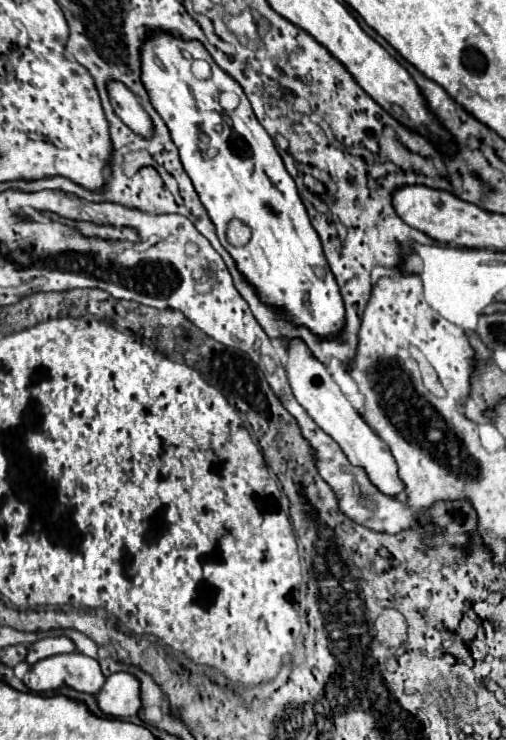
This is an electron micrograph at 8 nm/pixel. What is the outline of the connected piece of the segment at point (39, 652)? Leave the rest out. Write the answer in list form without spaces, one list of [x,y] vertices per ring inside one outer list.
[[[48,637],[48,639],[40,639],[34,645],[28,647],[28,655],[26,655],[26,663],[34,665],[40,659],[52,657],[52,655],[62,655],[62,653],[70,653],[74,651],[74,645],[70,639],[66,637]]]

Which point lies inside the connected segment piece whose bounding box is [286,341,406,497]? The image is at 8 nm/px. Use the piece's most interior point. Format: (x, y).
(314, 388)

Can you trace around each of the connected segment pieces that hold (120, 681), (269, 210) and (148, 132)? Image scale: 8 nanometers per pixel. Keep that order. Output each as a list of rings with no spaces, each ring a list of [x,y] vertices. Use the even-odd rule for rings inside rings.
[[[114,673],[96,693],[96,701],[106,717],[124,719],[138,713],[140,709],[138,693],[140,693],[140,683],[132,675]]]
[[[154,35],[142,45],[142,83],[148,89],[150,101],[154,109],[160,113],[160,117],[166,121],[172,141],[180,151],[182,165],[192,179],[192,185],[196,193],[200,195],[202,205],[206,207],[212,223],[216,225],[216,235],[222,243],[222,247],[232,255],[236,261],[238,271],[242,273],[244,281],[254,287],[260,301],[268,307],[276,307],[282,311],[282,317],[290,321],[296,327],[306,327],[314,337],[322,341],[340,339],[344,325],[346,325],[346,309],[344,301],[338,289],[338,283],[328,267],[328,261],[322,251],[320,237],[316,229],[310,223],[310,217],[306,213],[306,207],[298,195],[294,179],[288,175],[282,157],[270,139],[270,135],[264,131],[264,127],[258,123],[250,101],[246,99],[242,87],[228,77],[214,61],[210,63],[212,75],[206,81],[200,81],[192,73],[192,61],[204,59],[212,61],[208,51],[198,41],[182,41],[170,35]],[[220,91],[234,91],[240,97],[240,105],[236,111],[228,113],[218,103]],[[230,219],[240,219],[252,229],[252,239],[246,247],[232,247],[224,233]]]
[[[112,81],[108,85],[108,93],[110,93],[110,101],[114,107],[114,113],[140,137],[144,139],[152,139],[154,137],[154,125],[150,115],[142,109],[142,105],[138,103],[138,99],[134,97],[134,93],[130,93],[130,89],[126,89],[122,83]]]

